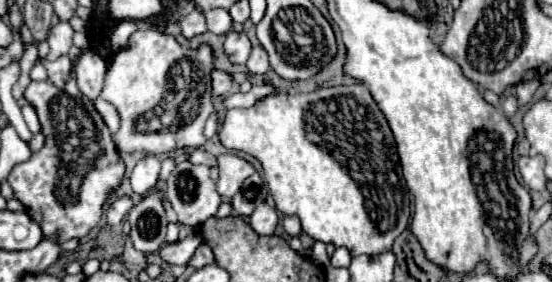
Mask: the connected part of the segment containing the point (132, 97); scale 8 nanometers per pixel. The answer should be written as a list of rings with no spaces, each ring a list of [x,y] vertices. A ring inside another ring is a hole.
[[[154,26],[133,32],[127,46],[121,48],[111,58],[111,64],[107,66],[107,74],[105,74],[103,92],[101,92],[101,98],[113,104],[121,118],[119,132],[113,134],[115,150],[119,154],[123,152],[169,154],[179,148],[201,148],[207,142],[203,134],[205,120],[215,110],[213,88],[211,88],[213,62],[215,62],[215,54],[209,44],[201,44],[199,48],[185,48],[175,40],[175,36],[167,32],[159,32]],[[179,60],[189,60],[193,64],[193,92],[197,94],[197,100],[195,100],[197,108],[191,108],[191,112],[195,114],[195,118],[189,124],[183,120],[181,124],[175,124],[175,126],[155,128],[155,108],[159,108],[159,104],[163,102],[171,66],[177,64]],[[141,112],[151,114],[151,120],[141,120]],[[201,114],[203,118],[199,118]]]

